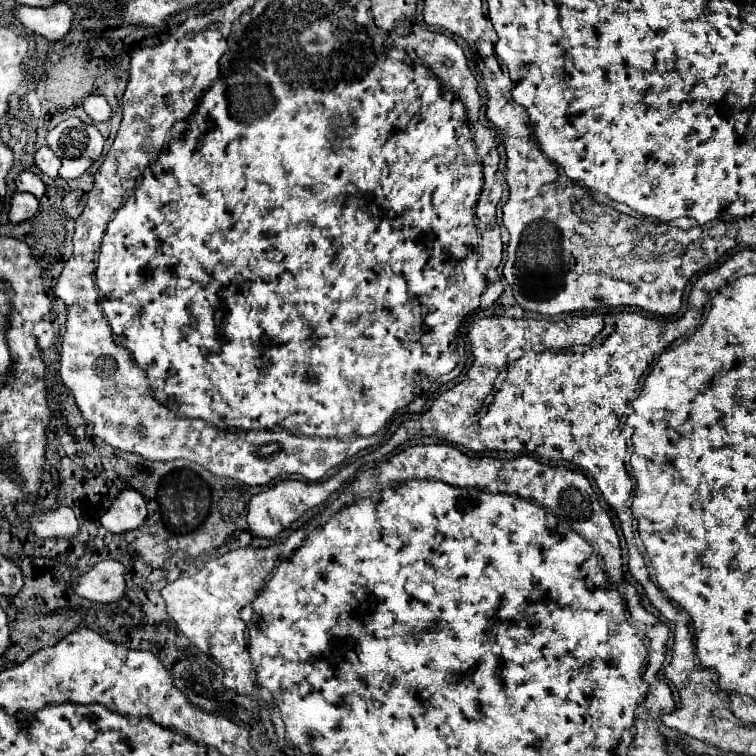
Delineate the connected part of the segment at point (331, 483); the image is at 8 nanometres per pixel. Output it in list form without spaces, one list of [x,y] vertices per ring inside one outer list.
[[[353,465],[343,467],[339,473],[335,473],[333,477],[329,477],[327,481],[317,481],[313,483],[305,483],[305,481],[293,481],[293,479],[285,479],[275,483],[273,487],[257,493],[251,497],[249,501],[249,509],[247,509],[247,523],[249,523],[249,533],[255,537],[269,537],[275,539],[285,527],[289,527],[295,519],[299,519],[307,509],[323,503],[333,491],[337,491],[349,477],[353,475]]]

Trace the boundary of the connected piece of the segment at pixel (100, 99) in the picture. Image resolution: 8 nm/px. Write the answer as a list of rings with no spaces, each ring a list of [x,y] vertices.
[[[89,95],[83,107],[93,121],[107,121],[111,117],[111,107],[103,95]]]

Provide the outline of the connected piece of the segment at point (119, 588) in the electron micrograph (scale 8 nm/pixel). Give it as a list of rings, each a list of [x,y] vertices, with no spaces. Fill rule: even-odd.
[[[99,561],[77,577],[75,593],[95,603],[119,601],[125,593],[125,567],[119,561]]]

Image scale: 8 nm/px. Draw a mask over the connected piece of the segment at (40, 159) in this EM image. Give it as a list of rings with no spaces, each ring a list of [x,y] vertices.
[[[43,145],[37,153],[35,153],[35,165],[39,171],[43,171],[49,177],[57,177],[57,171],[61,167],[61,159],[47,147]]]

